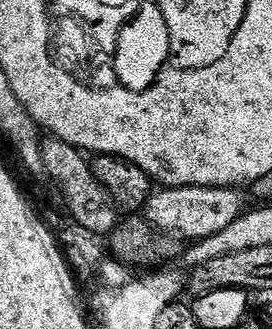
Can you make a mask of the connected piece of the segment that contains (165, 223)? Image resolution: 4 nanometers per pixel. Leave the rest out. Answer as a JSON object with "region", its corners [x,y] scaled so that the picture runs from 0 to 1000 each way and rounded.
{"region":[[[596,568],[537,605],[526,623],[526,666],[596,717],[629,717],[665,736],[761,726],[831,696],[893,644],[886,593],[890,587],[864,571]]]}

